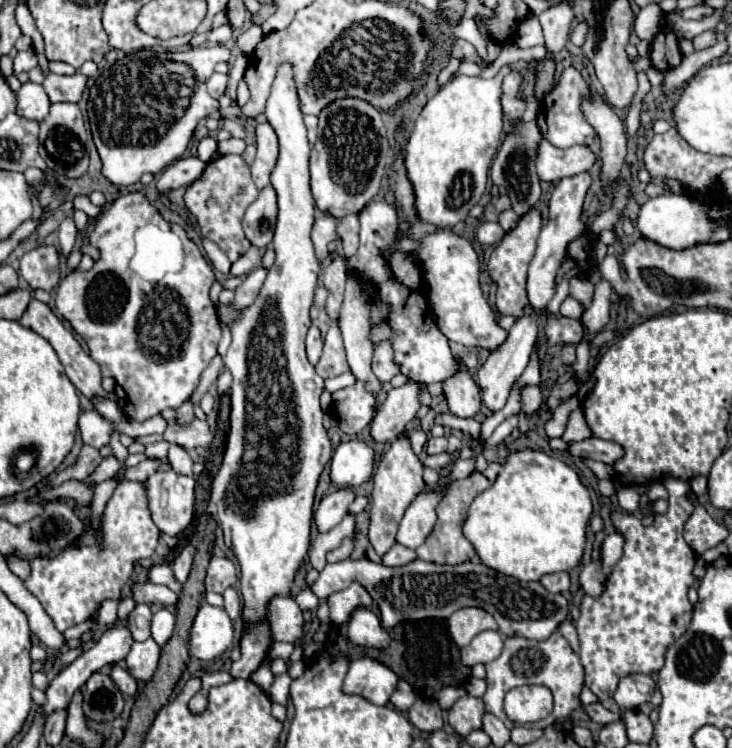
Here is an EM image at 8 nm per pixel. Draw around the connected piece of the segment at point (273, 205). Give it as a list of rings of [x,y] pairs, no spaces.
[[[268,185],[266,189],[260,191],[258,199],[248,207],[242,221],[244,233],[252,245],[264,249],[272,241],[276,229],[276,215],[278,215],[276,193],[274,187]]]

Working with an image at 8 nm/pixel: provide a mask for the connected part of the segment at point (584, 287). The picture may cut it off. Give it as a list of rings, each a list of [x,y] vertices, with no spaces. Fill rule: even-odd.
[[[582,275],[580,277],[572,277],[570,279],[570,297],[580,301],[582,307],[588,309],[590,303],[592,303],[592,297],[594,297],[594,285]]]

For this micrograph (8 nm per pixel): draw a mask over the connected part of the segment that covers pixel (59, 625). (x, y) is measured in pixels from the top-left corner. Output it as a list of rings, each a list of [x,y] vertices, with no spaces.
[[[122,481],[116,487],[116,491],[110,497],[106,511],[104,511],[104,541],[102,541],[102,545],[96,543],[94,529],[90,525],[86,525],[84,539],[80,543],[76,543],[74,547],[68,547],[56,559],[34,559],[30,563],[32,573],[24,585],[34,597],[38,597],[44,611],[52,617],[56,629],[64,631],[72,625],[78,625],[78,623],[84,623],[86,619],[90,619],[90,615],[94,613],[98,603],[102,603],[104,599],[118,599],[122,587],[128,583],[128,579],[132,575],[134,561],[152,557],[154,549],[158,545],[158,539],[160,539],[160,529],[154,525],[154,521],[150,517],[150,509],[148,509],[148,501],[146,501],[146,485],[140,481]]]

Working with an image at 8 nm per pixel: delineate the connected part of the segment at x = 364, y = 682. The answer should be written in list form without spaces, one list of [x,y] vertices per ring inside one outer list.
[[[362,657],[362,659],[352,661],[350,669],[346,673],[346,679],[344,679],[344,691],[346,693],[362,695],[364,699],[368,699],[370,703],[376,703],[376,705],[388,705],[390,697],[396,689],[398,689],[398,675],[390,667],[386,667],[384,663],[374,661],[370,657]]]

